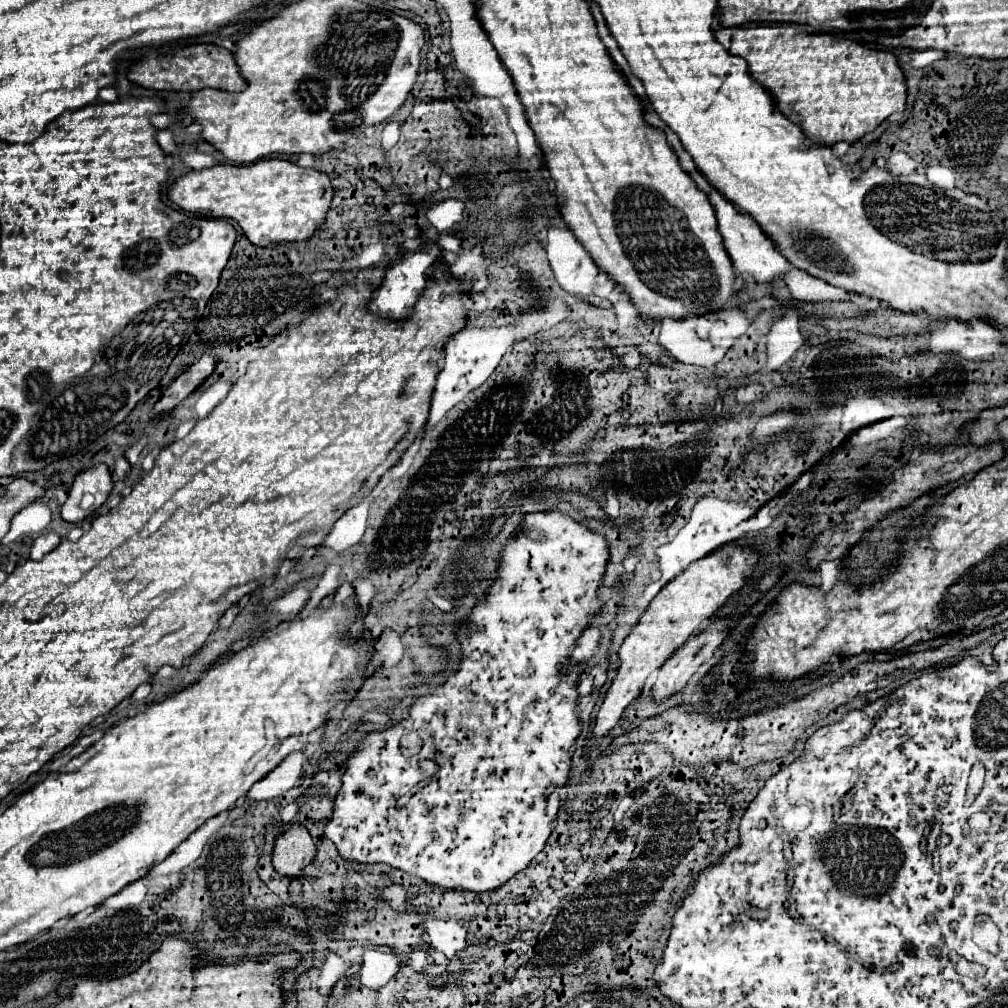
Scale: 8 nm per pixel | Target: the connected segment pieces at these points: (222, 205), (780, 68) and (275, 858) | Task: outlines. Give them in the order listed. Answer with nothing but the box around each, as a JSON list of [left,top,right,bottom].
[[168,158,334,248],[729,24,906,142],[272,824,316,874]]

